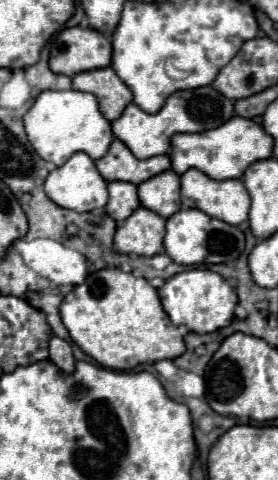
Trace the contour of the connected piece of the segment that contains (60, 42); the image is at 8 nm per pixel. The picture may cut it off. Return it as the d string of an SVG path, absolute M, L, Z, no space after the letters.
M65 28L59 32L51 46L51 58L49 58L49 68L55 74L65 74L65 76L75 76L75 72L85 72L91 68L105 68L111 62L111 38L93 30L93 28Z

